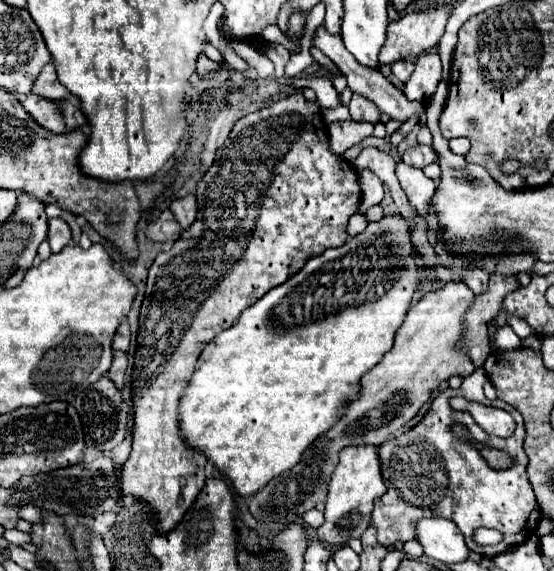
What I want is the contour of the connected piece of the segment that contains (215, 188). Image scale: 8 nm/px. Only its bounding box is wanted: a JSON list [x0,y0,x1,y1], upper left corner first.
[120,94,360,532]

